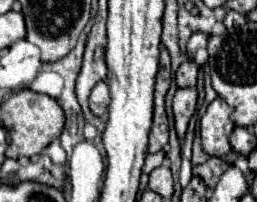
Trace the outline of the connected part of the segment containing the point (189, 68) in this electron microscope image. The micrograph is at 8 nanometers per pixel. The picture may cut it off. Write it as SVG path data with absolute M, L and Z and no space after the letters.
M184 60L176 72L176 84L180 88L196 86L196 76L198 76L198 66L192 60Z

